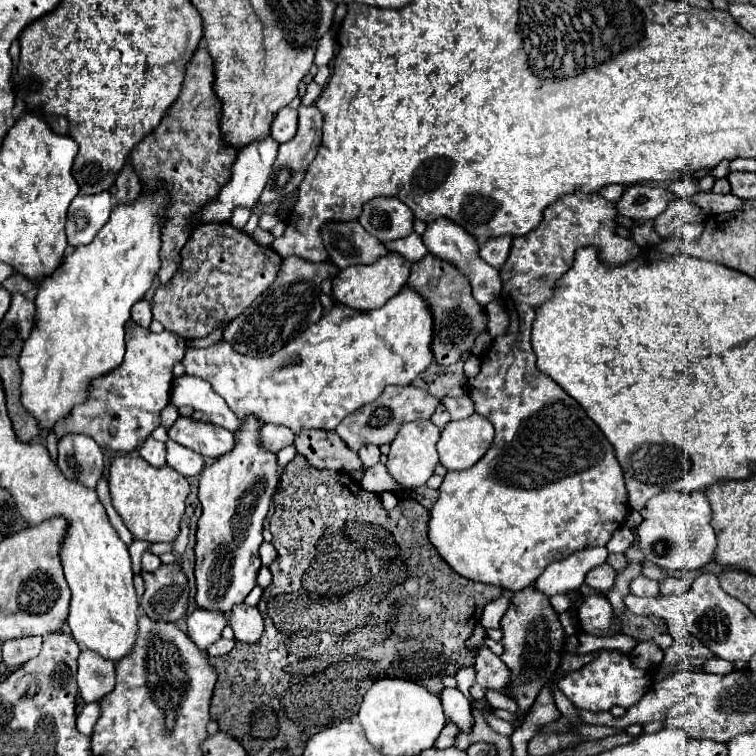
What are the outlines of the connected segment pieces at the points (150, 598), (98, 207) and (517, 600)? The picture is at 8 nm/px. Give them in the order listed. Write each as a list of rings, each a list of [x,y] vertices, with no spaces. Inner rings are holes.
[[[178,562],[160,566],[154,572],[142,572],[146,592],[140,600],[142,610],[152,620],[176,622],[186,616],[188,580]]]
[[[110,192],[94,196],[76,196],[68,208],[66,236],[70,246],[92,242],[98,230],[110,220],[112,200]]]
[[[528,586],[526,590],[512,594],[510,608],[500,622],[500,630],[504,646],[500,658],[502,662],[506,662],[506,666],[510,666],[514,678],[514,686],[510,686],[512,690],[508,698],[512,698],[520,708],[530,708],[560,664],[560,654],[564,646],[564,628],[558,620],[558,614],[552,610],[548,598],[538,590],[534,590],[532,586]]]

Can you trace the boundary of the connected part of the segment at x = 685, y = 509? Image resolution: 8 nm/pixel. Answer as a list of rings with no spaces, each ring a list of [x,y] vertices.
[[[664,490],[662,494],[656,494],[654,498],[646,502],[646,514],[648,516],[642,520],[636,534],[640,538],[640,550],[648,562],[656,564],[662,570],[696,570],[714,560],[718,538],[712,528],[712,510],[710,510],[710,502],[704,492],[684,494],[676,490]]]

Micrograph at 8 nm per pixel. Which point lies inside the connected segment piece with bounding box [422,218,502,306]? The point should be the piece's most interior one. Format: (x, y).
(446, 240)

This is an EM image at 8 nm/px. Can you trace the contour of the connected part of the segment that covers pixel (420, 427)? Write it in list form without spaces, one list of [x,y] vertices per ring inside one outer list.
[[[420,420],[420,422],[410,422],[402,426],[394,442],[390,444],[390,454],[386,468],[394,482],[404,486],[406,490],[416,490],[418,486],[426,484],[426,480],[434,474],[434,468],[438,464],[438,452],[436,452],[436,442],[440,438],[440,428],[436,428],[430,420]]]

